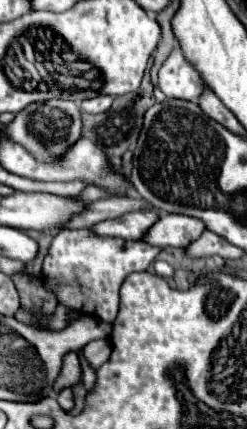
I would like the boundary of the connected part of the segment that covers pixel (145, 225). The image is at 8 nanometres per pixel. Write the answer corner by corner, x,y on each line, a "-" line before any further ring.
146,210
146,212
128,212
120,218
114,220
104,220
96,224
92,230
100,236
120,236
124,240
140,240
148,230
154,220
158,220
156,210

